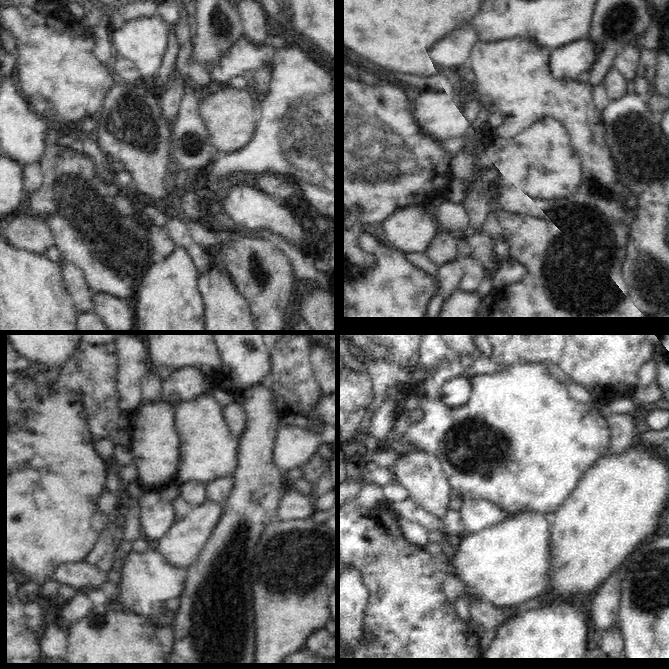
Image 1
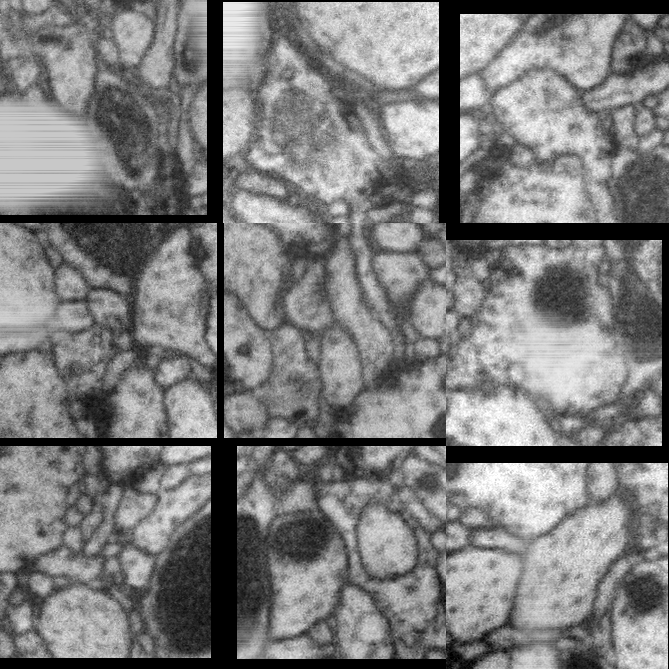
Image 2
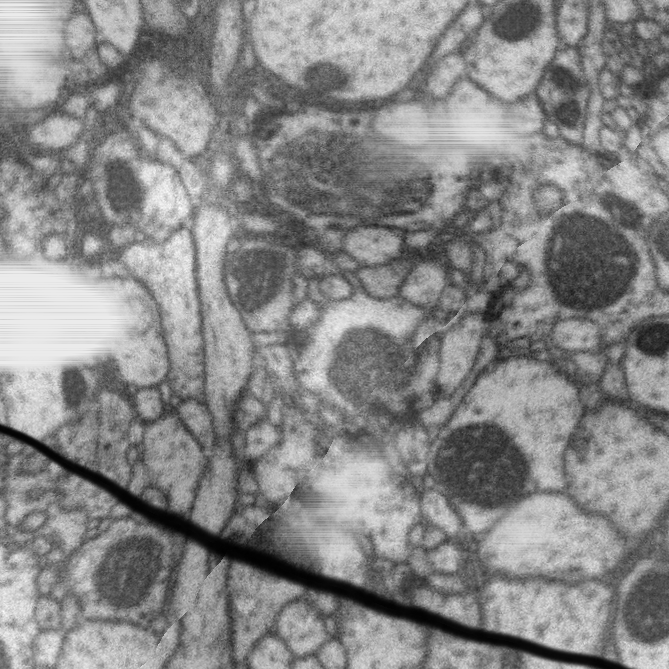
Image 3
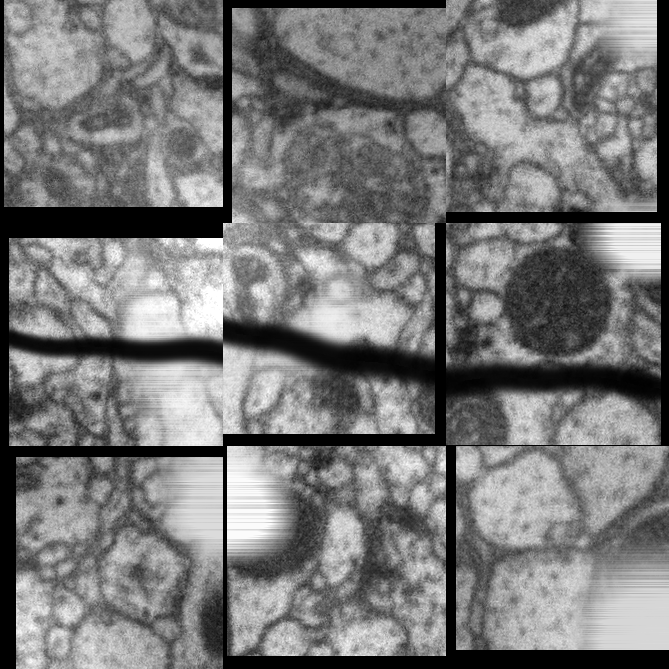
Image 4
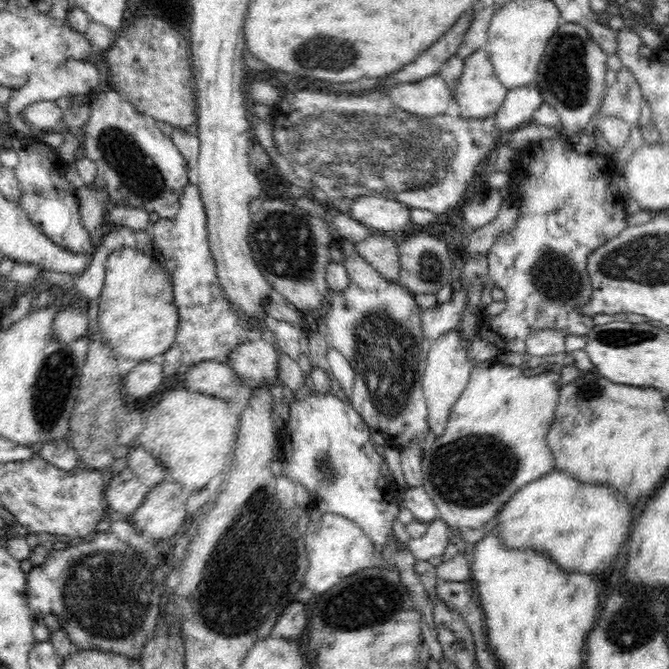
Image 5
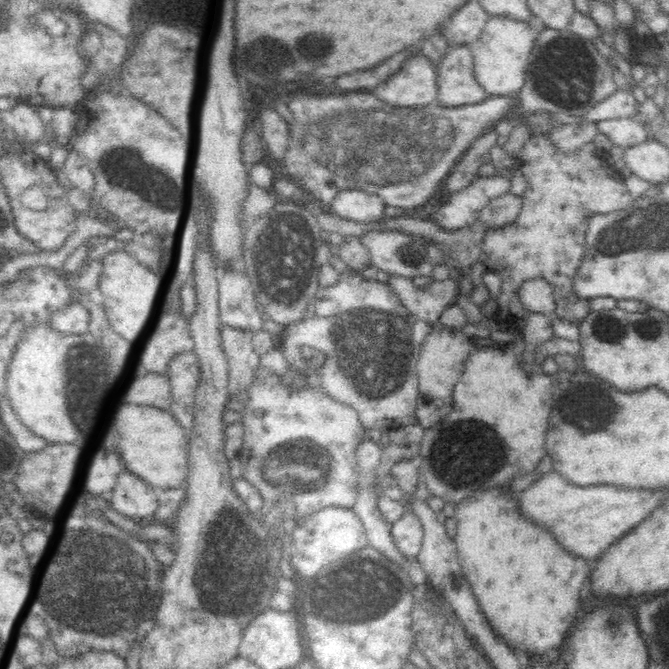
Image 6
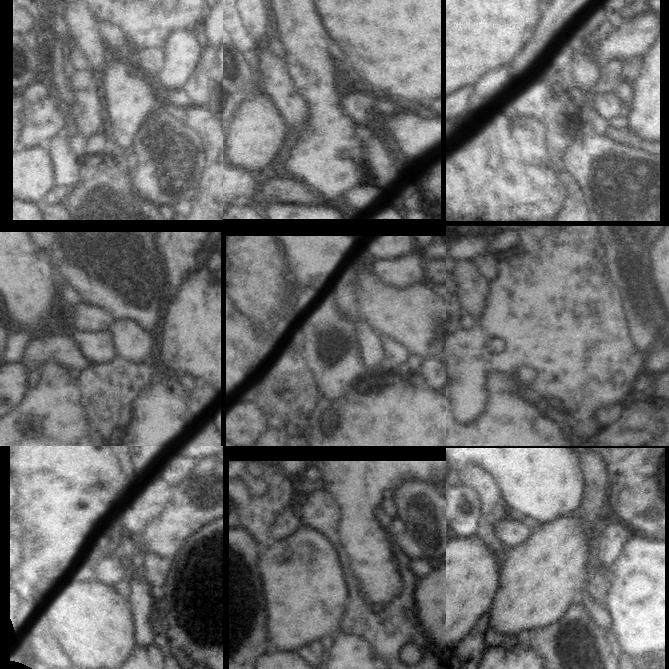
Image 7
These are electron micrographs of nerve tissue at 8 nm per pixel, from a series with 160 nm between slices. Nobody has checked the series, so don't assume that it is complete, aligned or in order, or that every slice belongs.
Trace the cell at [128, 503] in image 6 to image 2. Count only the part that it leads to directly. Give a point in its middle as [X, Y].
[175, 506]

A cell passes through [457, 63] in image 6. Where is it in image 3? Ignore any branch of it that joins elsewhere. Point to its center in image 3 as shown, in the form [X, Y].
[585, 249]

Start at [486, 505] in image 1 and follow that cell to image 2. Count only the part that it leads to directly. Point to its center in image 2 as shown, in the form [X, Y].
[491, 537]

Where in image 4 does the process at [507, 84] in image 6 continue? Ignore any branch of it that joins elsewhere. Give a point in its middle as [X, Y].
[530, 32]

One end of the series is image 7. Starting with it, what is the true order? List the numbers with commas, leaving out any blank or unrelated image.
7, 2, 1, 4, 3, 5, 6

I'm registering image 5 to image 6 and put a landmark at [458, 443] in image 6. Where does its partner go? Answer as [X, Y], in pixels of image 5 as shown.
[460, 461]

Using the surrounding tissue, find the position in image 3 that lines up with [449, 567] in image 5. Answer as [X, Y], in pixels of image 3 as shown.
[451, 576]

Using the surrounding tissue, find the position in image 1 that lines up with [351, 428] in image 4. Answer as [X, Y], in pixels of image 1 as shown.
[372, 474]

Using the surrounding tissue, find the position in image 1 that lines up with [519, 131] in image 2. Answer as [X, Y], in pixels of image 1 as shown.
[505, 89]

